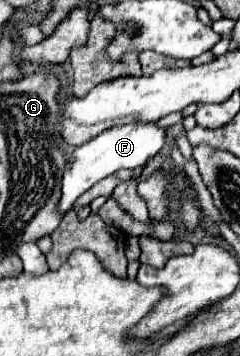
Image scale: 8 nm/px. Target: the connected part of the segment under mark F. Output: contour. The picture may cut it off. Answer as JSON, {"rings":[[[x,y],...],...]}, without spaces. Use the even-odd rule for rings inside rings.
{"rings":[[[134,122],[134,124],[124,124],[124,126],[114,126],[110,130],[104,130],[102,134],[98,134],[90,142],[78,146],[72,152],[72,160],[64,172],[60,210],[68,212],[74,204],[74,200],[80,194],[84,194],[100,178],[106,178],[120,168],[134,170],[134,168],[144,166],[154,154],[160,152],[164,142],[166,142],[166,128],[160,128],[156,122]]]}

